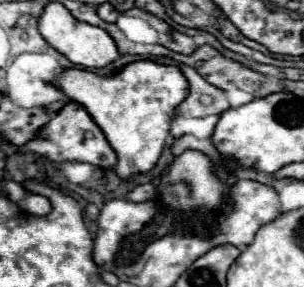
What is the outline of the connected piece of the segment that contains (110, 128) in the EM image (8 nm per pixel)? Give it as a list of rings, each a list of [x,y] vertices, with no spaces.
[[[135,61],[113,77],[101,77],[85,69],[67,69],[61,73],[59,87],[69,99],[83,105],[105,133],[117,153],[119,161],[115,173],[121,181],[127,181],[137,173],[149,173],[155,167],[165,147],[175,107],[189,91],[187,81],[177,67],[157,65],[153,61]]]

